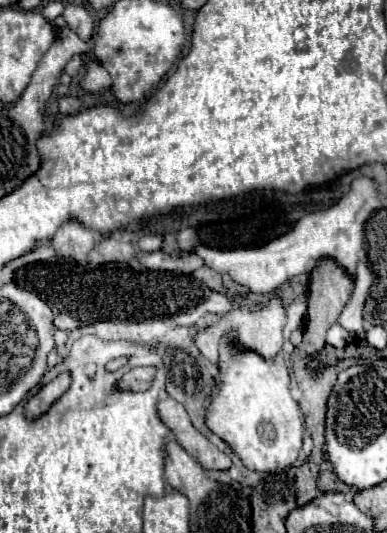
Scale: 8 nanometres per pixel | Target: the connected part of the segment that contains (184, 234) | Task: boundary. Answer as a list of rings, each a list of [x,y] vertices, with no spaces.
[[[185,228],[185,230],[177,232],[177,244],[179,244],[179,250],[181,250],[181,252],[193,250],[193,248],[197,246],[195,242],[197,242],[197,234],[195,234],[193,228]]]

